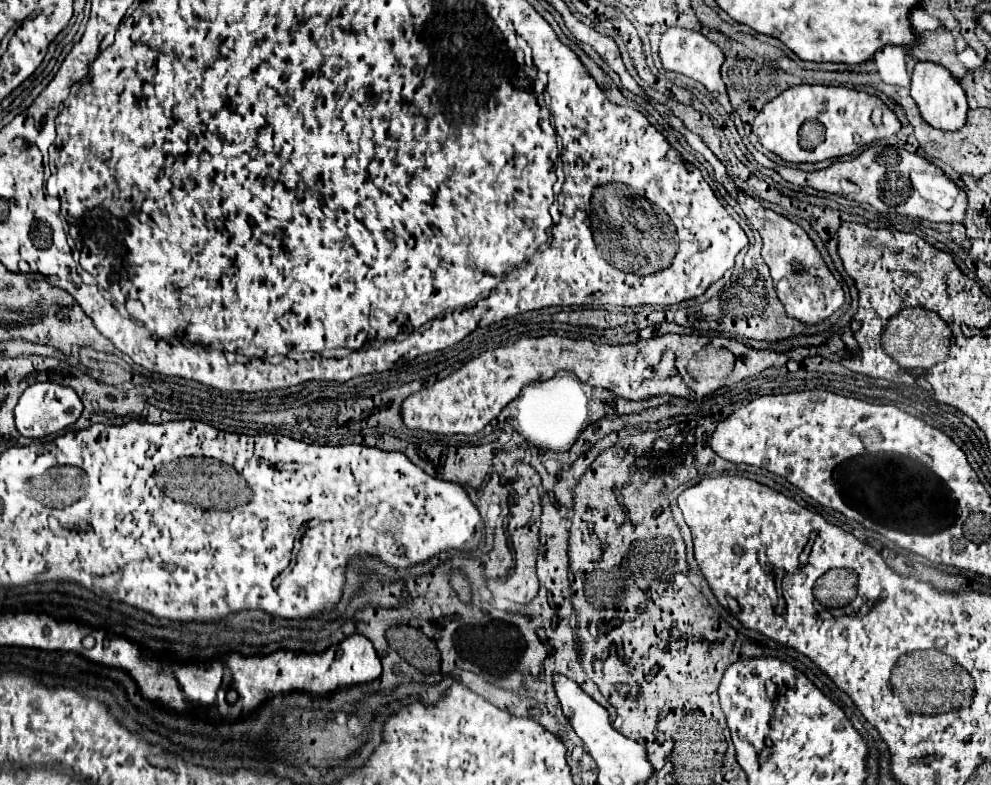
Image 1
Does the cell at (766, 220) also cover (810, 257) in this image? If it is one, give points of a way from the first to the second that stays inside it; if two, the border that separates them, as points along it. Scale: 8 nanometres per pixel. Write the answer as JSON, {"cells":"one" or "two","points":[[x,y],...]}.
{"cells":"one","points":[[790,242]]}

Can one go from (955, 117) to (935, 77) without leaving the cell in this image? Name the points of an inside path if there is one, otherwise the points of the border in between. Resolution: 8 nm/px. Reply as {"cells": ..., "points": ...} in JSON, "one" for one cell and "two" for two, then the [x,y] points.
{"cells":"one","points":[[946,119]]}

